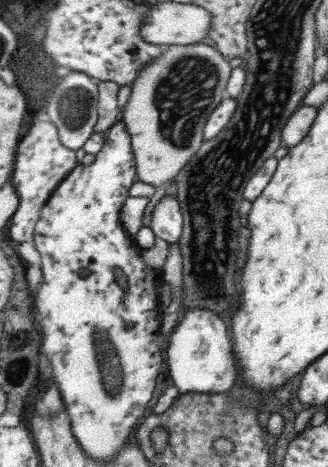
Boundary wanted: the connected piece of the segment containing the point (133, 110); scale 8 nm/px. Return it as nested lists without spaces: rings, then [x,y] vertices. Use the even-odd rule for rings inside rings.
[[[193,43],[167,45],[162,57],[139,73],[121,116],[131,134],[139,180],[161,188],[186,169],[204,143],[204,129],[211,113],[223,100],[231,98],[227,85],[233,70],[217,48]]]

